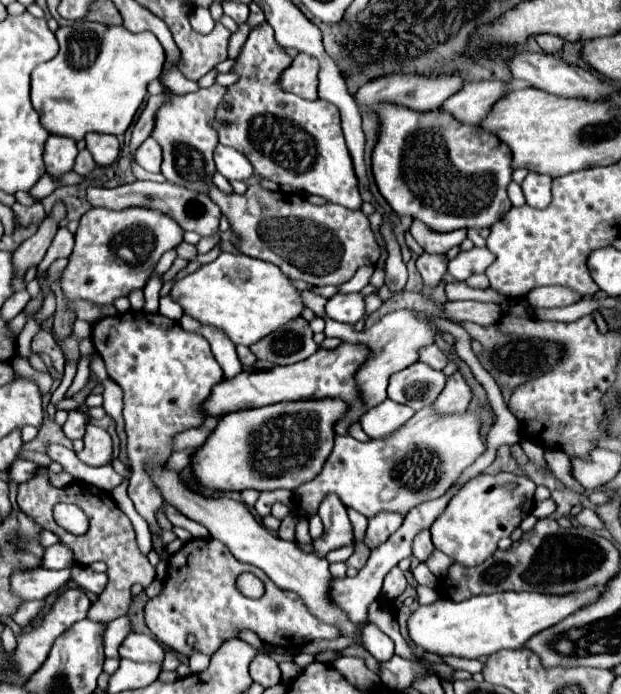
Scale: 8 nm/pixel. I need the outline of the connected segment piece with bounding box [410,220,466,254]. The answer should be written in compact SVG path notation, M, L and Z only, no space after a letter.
M414 220L410 234L414 236L414 240L424 248L424 252L428 254L446 254L450 248L460 246L466 240L466 230L454 230L454 232L446 232L446 234L438 234L432 232L430 228L426 228L422 222Z

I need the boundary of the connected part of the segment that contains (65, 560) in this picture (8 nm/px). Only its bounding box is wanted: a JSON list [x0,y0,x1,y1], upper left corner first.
[40,544,74,570]

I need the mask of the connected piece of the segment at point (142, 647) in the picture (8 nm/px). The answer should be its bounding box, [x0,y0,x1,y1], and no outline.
[120,632,164,664]

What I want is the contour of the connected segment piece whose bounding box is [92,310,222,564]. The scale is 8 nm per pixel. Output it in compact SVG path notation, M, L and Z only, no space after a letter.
M126 312L116 314L110 318L102 318L92 328L92 342L96 346L96 352L102 356L108 376L120 384L124 390L124 422L126 422L126 434L128 434L128 458L132 462L132 476L128 486L128 496L136 506L136 512L148 522L152 532L152 550L160 556L160 562L168 564L170 554L166 552L166 546L160 540L160 526L156 520L158 508L162 508L164 500L156 492L156 486L152 484L148 466L160 466L170 458L172 450L172 436L178 432L184 432L188 428L198 428L204 420L204 414L200 412L200 404L208 398L212 386L222 380L222 368L218 366L210 344L204 336L196 332L184 330L178 322L162 316L162 314L146 314L146 312Z

